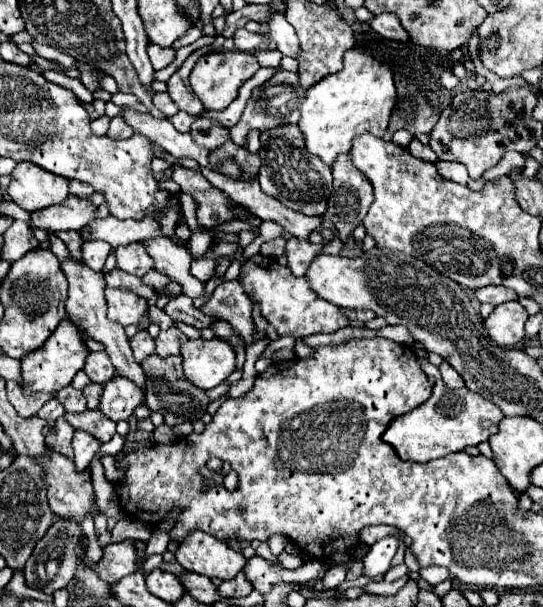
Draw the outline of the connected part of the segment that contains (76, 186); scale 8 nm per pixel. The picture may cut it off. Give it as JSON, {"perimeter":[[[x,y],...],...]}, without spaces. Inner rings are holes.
{"perimeter":[[[71,180],[71,184],[69,184],[69,192],[75,194],[75,196],[81,196],[81,198],[87,198],[87,196],[93,194],[93,188],[91,188],[91,186],[85,186],[85,182]]]}

